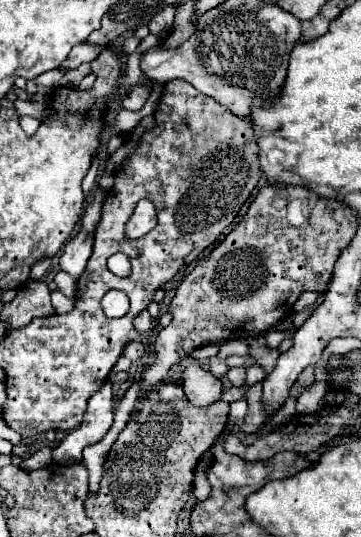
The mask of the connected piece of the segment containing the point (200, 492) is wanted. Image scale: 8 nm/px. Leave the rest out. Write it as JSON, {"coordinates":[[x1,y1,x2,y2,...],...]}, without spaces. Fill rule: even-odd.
{"coordinates":[[197,472,197,474,195,474,195,484,193,484,193,486,195,486,195,488,193,488,193,496,195,496,197,500,209,496,211,486,209,486,209,480,207,480,207,476,205,476,203,472]]}

